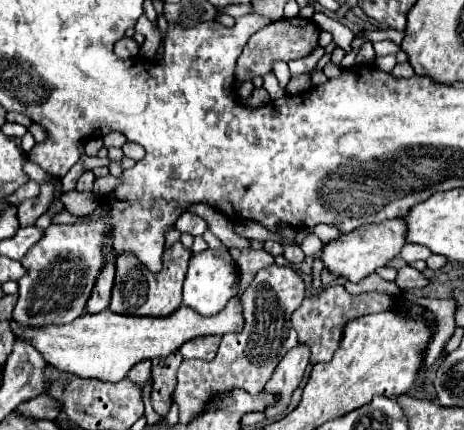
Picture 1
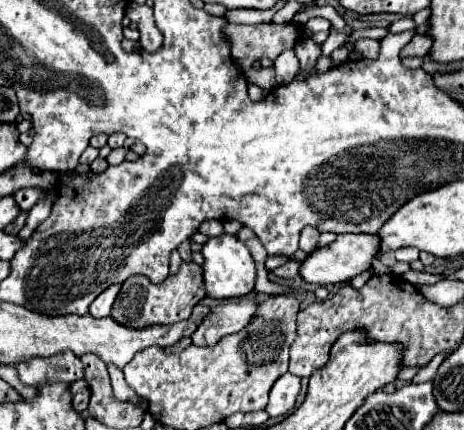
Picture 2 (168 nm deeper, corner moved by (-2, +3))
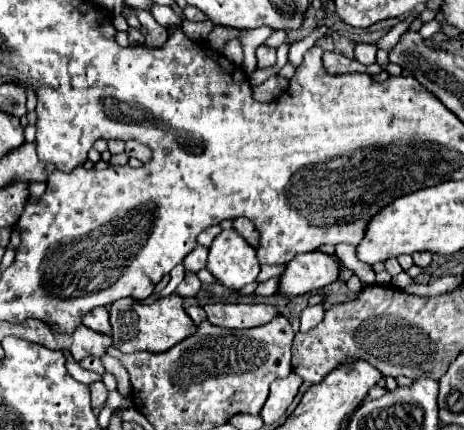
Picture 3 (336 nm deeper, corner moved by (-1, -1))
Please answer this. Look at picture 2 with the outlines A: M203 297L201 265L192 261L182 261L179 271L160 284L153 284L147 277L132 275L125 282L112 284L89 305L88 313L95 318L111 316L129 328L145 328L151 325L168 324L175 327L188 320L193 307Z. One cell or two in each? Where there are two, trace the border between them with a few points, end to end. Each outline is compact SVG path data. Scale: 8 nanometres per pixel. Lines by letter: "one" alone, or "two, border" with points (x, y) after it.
A: two, border (122, 283), (118, 294), (114, 298), (110, 314)

